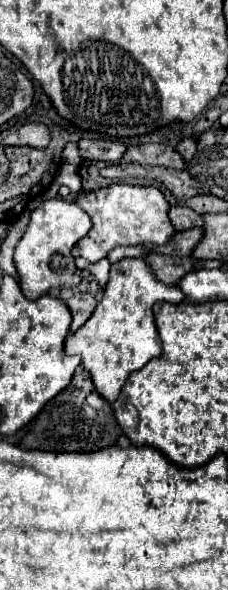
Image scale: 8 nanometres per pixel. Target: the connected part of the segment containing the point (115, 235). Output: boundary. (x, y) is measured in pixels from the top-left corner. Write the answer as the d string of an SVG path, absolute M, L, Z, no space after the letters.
M112 183L104 189L80 193L74 199L74 203L80 205L92 219L92 231L86 237L82 237L82 241L78 241L78 245L72 250L74 257L84 257L88 263L104 259L108 251L116 245L164 245L174 235L174 227L168 219L168 203L156 187Z

